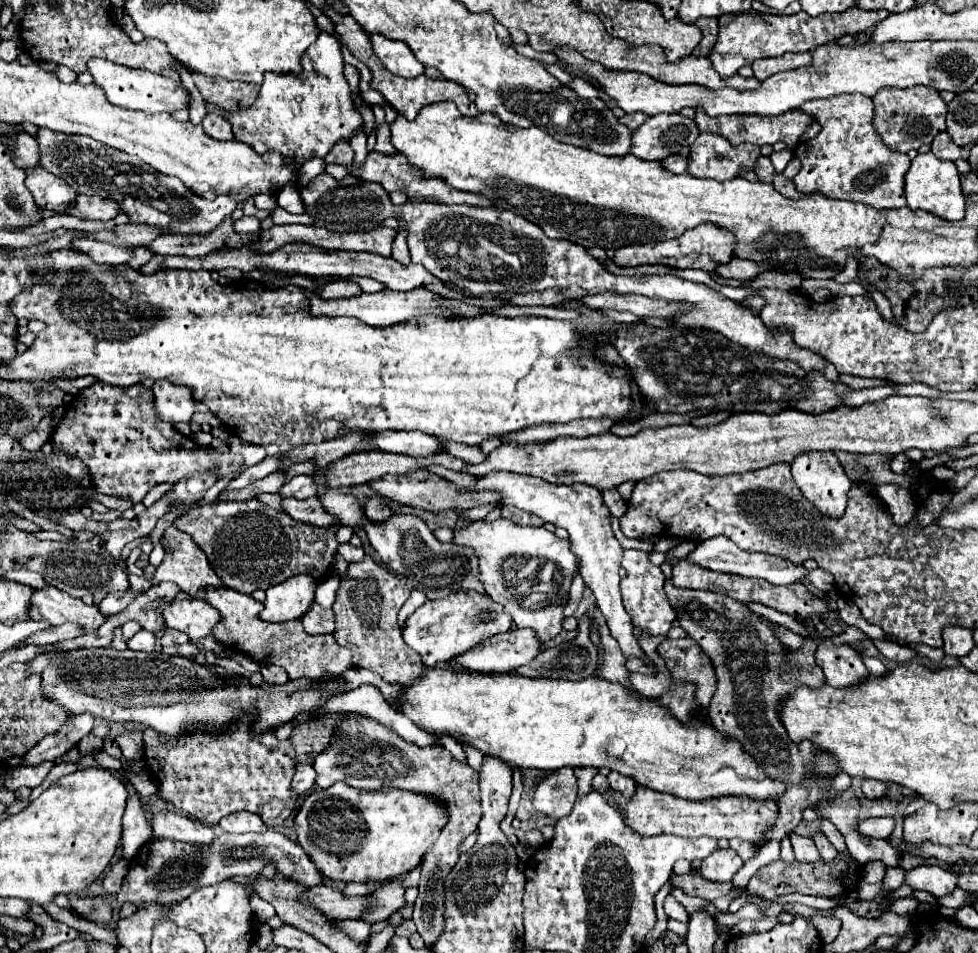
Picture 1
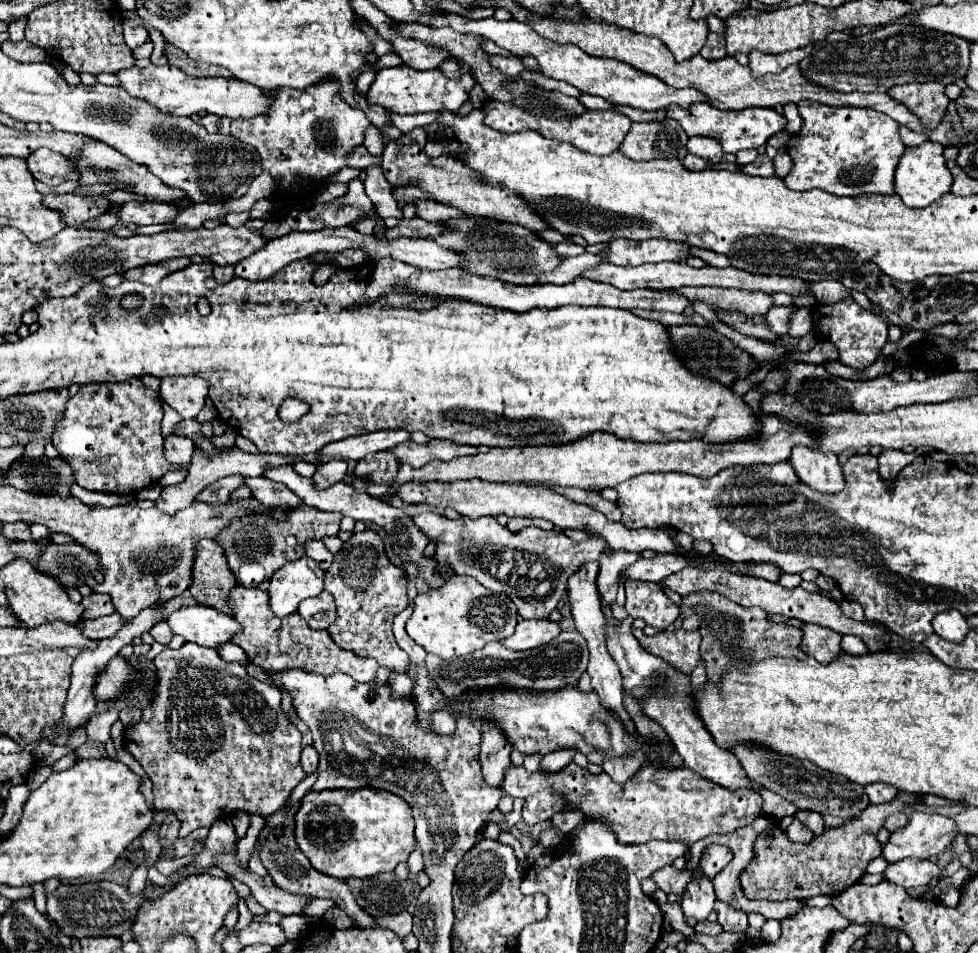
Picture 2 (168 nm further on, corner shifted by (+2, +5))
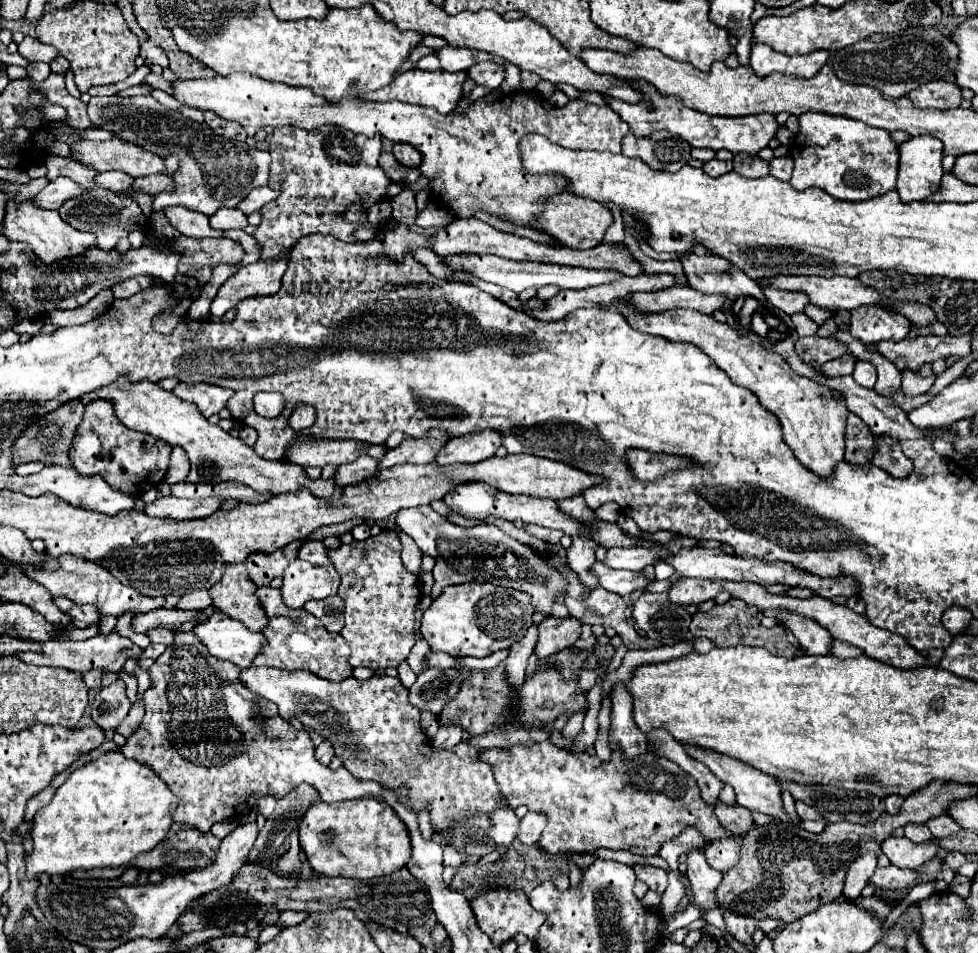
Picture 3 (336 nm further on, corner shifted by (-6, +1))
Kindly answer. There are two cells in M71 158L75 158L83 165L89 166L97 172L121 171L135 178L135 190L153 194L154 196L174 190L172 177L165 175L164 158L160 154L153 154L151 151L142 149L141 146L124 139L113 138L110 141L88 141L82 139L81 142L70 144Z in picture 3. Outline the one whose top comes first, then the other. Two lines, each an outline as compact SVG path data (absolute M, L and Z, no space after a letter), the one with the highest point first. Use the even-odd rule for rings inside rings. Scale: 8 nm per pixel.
M124 139L110 141L88 141L70 144L71 158L97 172L121 171L133 178L165 173L164 158L160 154L142 149L141 146Z
M160 174L135 178L134 187L135 190L155 196L159 193L174 190L174 182L169 175Z

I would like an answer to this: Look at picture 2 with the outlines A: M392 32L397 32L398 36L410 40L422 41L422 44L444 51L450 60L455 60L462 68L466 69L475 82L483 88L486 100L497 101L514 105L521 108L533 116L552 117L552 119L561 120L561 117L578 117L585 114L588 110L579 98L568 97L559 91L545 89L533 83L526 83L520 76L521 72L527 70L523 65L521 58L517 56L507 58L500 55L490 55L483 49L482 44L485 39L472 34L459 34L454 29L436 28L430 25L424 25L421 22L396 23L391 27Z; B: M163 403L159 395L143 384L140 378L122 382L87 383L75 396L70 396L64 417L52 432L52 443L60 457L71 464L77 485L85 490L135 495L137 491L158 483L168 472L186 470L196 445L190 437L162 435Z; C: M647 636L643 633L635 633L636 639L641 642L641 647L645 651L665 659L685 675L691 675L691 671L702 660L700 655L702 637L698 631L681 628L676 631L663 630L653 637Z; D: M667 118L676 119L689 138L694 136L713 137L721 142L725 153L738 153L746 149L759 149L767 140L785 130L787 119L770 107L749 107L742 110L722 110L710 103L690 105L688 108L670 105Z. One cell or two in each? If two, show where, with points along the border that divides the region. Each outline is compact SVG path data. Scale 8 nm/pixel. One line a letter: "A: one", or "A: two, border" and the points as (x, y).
A: two, border (492, 56), (491, 63), (496, 68), (507, 76), (519, 76)
B: two, border (164, 438), (164, 456), (169, 461), (186, 465)
C: one
D: one

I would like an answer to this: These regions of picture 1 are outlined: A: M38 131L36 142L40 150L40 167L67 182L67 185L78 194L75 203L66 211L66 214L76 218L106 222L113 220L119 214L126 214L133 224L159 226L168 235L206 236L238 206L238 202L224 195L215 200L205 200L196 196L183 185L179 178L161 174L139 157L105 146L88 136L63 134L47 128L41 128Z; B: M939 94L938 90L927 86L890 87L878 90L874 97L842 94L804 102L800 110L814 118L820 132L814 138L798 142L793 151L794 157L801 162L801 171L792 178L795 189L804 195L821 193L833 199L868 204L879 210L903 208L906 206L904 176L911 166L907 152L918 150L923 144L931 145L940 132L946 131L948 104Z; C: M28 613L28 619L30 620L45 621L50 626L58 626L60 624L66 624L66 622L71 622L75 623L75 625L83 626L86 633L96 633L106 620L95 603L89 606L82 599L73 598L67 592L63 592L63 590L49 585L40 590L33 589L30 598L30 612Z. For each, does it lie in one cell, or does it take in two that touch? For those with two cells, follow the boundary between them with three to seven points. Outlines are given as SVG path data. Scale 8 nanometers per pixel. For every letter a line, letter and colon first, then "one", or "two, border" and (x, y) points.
A: two, border (78, 195), (110, 196), (118, 203), (124, 213)
B: two, border (872, 97), (873, 115), (871, 120), (873, 128), (888, 147), (906, 153)
C: one

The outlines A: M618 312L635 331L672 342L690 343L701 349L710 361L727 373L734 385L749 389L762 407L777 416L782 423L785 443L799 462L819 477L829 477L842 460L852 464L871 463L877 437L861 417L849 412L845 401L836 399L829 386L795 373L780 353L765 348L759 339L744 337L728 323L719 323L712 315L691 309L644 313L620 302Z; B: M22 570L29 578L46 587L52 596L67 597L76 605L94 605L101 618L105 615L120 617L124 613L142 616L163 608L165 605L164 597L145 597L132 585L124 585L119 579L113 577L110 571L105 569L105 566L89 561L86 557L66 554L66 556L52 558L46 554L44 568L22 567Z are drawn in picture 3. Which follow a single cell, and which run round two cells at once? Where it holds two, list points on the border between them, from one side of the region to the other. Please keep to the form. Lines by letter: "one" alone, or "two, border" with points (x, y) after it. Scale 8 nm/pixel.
A: two, border (849, 412), (845, 419), (844, 459)
B: one

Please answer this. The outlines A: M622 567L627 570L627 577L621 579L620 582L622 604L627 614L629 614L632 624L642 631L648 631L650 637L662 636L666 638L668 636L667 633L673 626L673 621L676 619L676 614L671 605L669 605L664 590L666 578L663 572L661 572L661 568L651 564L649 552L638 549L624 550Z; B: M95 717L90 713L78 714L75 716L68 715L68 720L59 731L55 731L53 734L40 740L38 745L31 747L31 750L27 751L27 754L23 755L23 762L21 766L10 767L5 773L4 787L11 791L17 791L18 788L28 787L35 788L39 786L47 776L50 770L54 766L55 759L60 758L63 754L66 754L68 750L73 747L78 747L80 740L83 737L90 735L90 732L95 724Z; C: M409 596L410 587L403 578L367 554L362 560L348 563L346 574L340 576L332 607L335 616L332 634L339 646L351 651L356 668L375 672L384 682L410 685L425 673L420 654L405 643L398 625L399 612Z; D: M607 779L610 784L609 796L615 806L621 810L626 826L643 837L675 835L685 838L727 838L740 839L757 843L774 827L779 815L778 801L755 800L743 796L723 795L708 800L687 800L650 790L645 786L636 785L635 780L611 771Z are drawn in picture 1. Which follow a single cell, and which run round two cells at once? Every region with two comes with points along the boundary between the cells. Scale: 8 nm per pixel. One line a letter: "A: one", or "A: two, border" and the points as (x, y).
A: one
B: two, border (52, 762), (45, 760), (36, 765), (22, 765)
C: one
D: two, border (636, 785), (634, 792), (627, 798), (613, 788), (610, 788)

